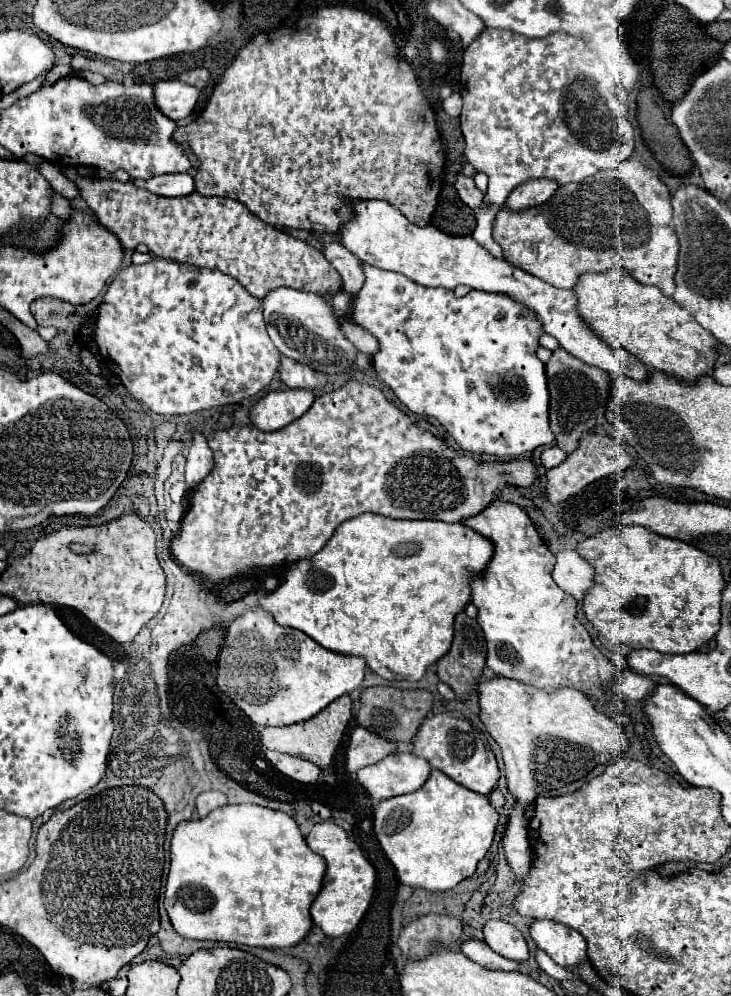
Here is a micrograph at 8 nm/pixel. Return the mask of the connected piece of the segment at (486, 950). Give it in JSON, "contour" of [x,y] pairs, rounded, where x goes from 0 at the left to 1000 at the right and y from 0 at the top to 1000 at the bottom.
{"contour":[[[640,943],[629,947],[629,955],[635,959],[640,959],[640,963],[646,963],[648,967],[665,971],[665,973],[684,973],[684,975],[709,975],[709,967],[698,965],[698,963],[687,963],[687,959],[681,959],[679,955],[673,955],[662,945],[651,945],[651,943]]]}

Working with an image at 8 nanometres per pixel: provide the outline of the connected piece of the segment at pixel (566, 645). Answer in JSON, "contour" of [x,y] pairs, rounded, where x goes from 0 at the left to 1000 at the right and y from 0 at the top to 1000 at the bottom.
{"contour":[[[673,503],[632,527],[676,543],[676,555],[659,577],[643,581],[646,605],[654,611],[654,628],[665,640],[665,668],[689,680],[720,684],[736,692],[788,690],[829,704],[824,692],[843,686],[845,672],[815,652],[804,634],[788,621],[788,601],[772,595],[755,581],[761,559],[736,539],[720,513],[695,503]]]}

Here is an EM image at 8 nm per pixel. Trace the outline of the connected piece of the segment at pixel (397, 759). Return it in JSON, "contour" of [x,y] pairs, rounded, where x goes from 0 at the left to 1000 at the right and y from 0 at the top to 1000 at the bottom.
{"contour":[[[547,754],[492,772],[490,786],[509,798],[509,802],[523,804],[572,794],[583,786],[588,772],[591,770],[580,760],[569,760],[566,754]]]}

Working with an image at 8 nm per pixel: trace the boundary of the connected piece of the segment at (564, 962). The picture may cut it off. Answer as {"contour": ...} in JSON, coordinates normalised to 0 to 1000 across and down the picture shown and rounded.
{"contour":[[[731,923],[725,929],[725,941],[769,971],[785,971],[796,963],[804,963],[799,941],[763,925]]]}

